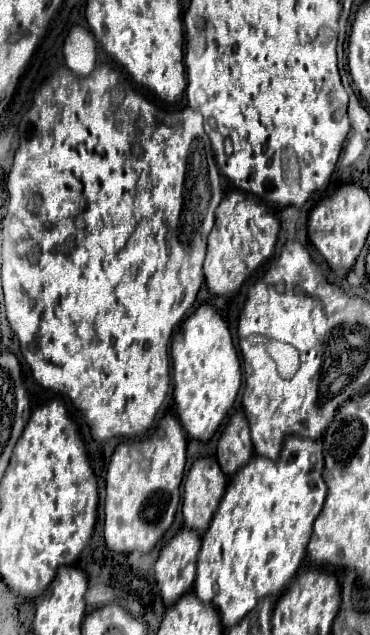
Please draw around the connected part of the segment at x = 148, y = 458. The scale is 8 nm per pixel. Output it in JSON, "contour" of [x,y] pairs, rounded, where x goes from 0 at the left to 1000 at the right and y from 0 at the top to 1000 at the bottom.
{"contour":[[[449,652],[411,690],[324,699],[297,724],[286,746],[286,860],[319,872],[411,869],[427,850],[459,835],[481,794],[486,762],[503,734],[503,683],[470,652]]]}

